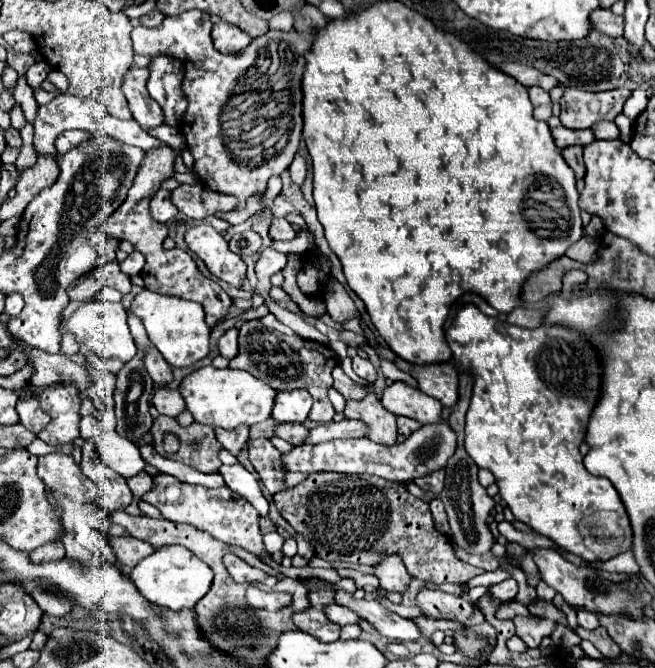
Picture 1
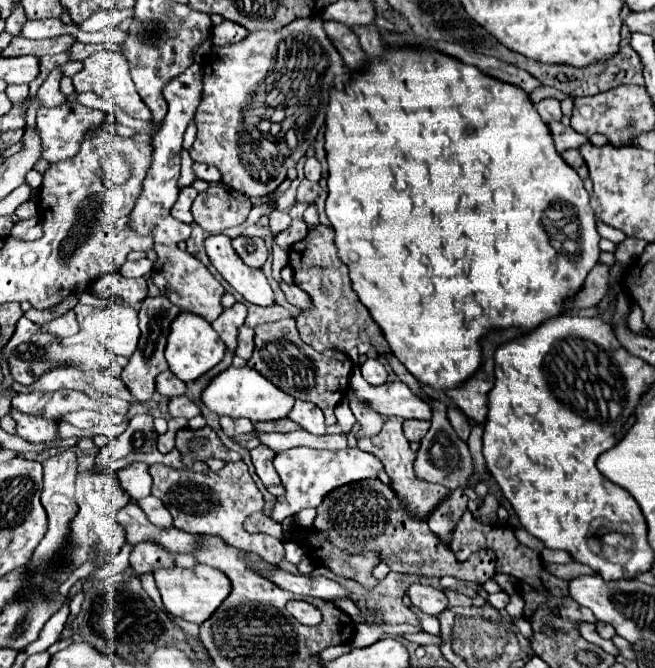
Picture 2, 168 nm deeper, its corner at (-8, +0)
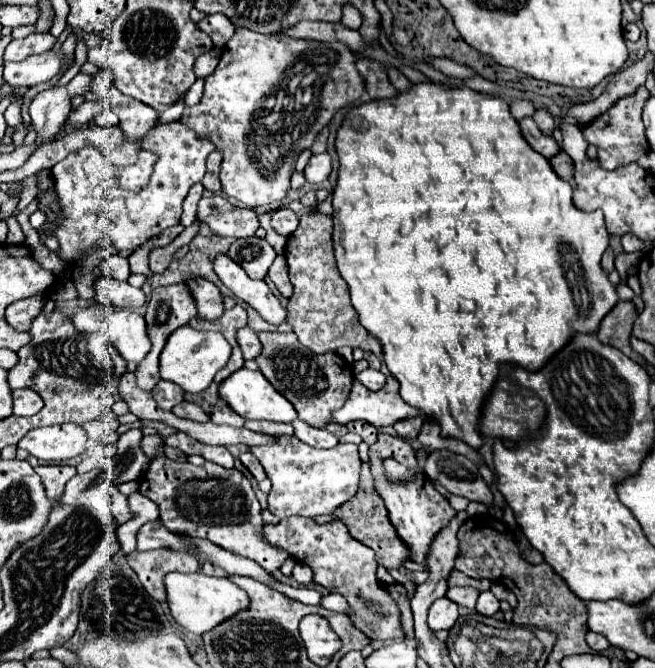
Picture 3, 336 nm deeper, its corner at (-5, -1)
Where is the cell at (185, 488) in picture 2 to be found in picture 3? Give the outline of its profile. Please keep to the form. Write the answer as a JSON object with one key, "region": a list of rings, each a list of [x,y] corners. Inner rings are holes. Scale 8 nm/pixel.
{"region":[[[159,449],[159,455],[141,479],[139,493],[149,497],[159,507],[161,521],[173,533],[209,539],[221,549],[253,559],[267,573],[281,569],[281,565],[289,559],[289,553],[285,549],[271,545],[263,537],[265,523],[261,517],[259,501],[249,479],[237,469],[225,469],[209,461],[199,467],[187,461],[169,461],[163,455],[163,449]]]}

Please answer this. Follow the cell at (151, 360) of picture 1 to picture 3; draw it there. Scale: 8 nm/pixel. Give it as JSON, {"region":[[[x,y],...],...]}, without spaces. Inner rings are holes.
{"region":[[[163,379],[157,383],[157,387],[153,389],[153,393],[155,393],[157,405],[159,405],[161,409],[165,409],[165,411],[171,411],[177,403],[183,401],[183,391],[181,391],[181,387],[177,387],[175,383],[163,381]]]}

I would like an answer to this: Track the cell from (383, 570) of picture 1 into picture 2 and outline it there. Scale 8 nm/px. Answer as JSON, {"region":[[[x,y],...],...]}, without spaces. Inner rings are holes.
{"region":[[[420,582],[410,584],[406,588],[406,596],[412,600],[416,608],[420,608],[424,614],[430,614],[430,616],[438,616],[446,608],[446,596],[440,590]]]}

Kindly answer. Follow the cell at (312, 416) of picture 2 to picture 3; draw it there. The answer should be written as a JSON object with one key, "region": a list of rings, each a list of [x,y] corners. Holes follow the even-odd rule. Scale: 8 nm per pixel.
{"region":[[[299,419],[293,421],[293,427],[295,427],[295,437],[303,443],[307,443],[309,447],[315,447],[315,449],[331,449],[335,445],[339,445],[339,437],[329,433],[327,429],[313,429],[309,427],[307,423],[301,423]]]}

